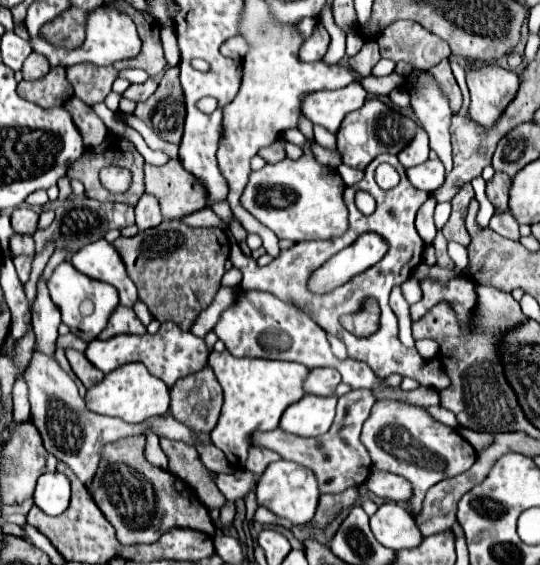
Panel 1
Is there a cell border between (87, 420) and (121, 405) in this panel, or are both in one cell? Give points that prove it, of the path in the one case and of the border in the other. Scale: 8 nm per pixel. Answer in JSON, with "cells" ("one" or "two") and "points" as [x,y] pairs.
{"cells":"two","points":[[85,399],[86,407],[90,411],[103,416],[120,418],[129,424],[142,424],[152,417],[167,416],[169,414]]}

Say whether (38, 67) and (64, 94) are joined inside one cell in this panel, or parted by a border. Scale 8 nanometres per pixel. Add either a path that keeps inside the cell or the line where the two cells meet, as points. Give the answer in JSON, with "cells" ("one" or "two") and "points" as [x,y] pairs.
{"cells":"two","points":[[24,80],[34,82],[39,81],[44,77],[47,77],[48,73],[51,71],[51,66]]}

